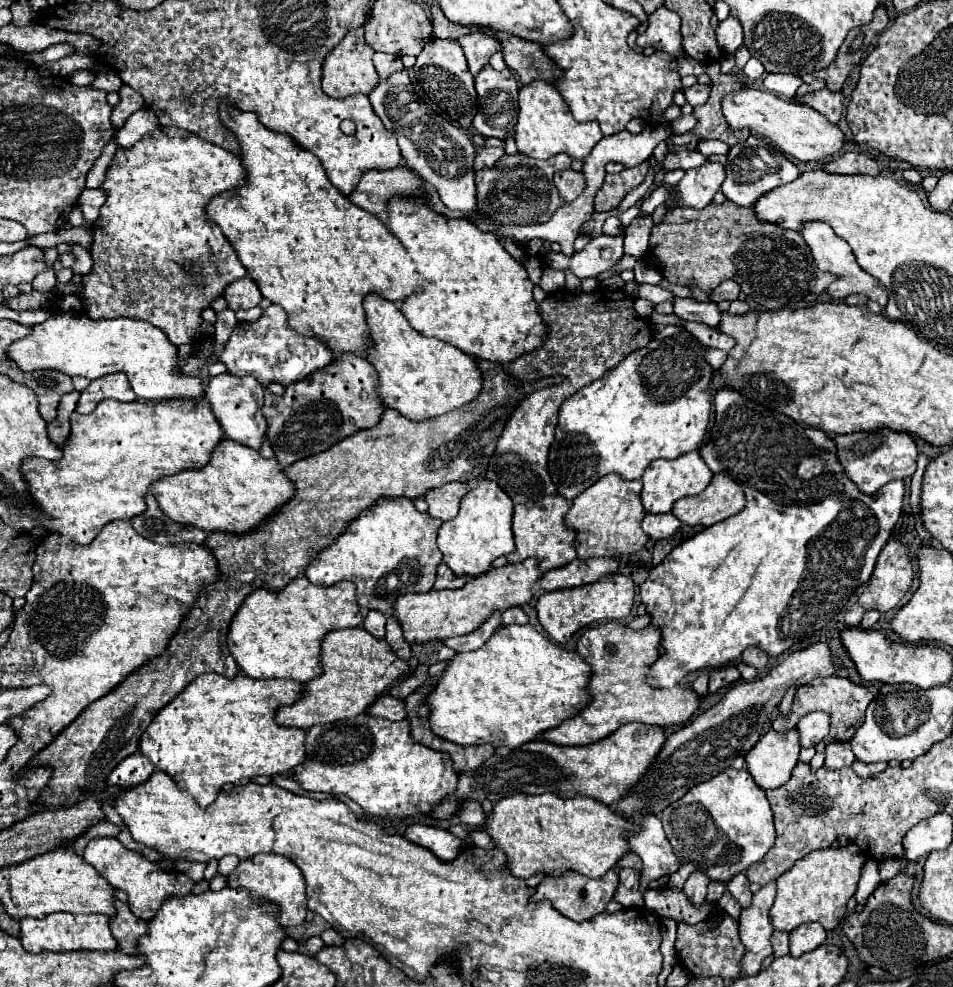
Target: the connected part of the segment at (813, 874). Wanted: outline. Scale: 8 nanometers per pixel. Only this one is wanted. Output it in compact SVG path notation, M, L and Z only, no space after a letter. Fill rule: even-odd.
M855 845L839 849L829 847L823 851L813 851L807 857L799 859L789 871L785 871L777 879L777 897L769 911L773 929L789 933L795 927L811 921L821 923L827 931L837 927L845 915L847 901L857 889L865 859L867 857L863 855L863 851L859 851L859 847Z

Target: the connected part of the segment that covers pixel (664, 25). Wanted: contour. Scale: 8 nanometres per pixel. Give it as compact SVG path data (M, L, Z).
M659 7L657 11L653 11L649 15L649 25L645 29L645 33L641 33L637 37L637 45L639 47L655 47L661 49L665 53L669 53L671 57L679 59L683 57L683 49L681 49L681 33L679 33L679 15Z

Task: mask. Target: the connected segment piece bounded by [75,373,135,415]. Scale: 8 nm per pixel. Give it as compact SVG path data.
M111 373L107 377L99 377L91 381L83 391L77 403L77 413L93 413L97 403L103 399L117 399L117 401L135 401L135 393L127 383L125 373Z

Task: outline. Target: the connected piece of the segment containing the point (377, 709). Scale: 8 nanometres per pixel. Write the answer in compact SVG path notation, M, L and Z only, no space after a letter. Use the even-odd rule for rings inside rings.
M379 697L375 703L371 703L367 707L367 713L373 717L383 717L389 721L401 721L405 719L405 707L403 701L393 699L393 697Z

